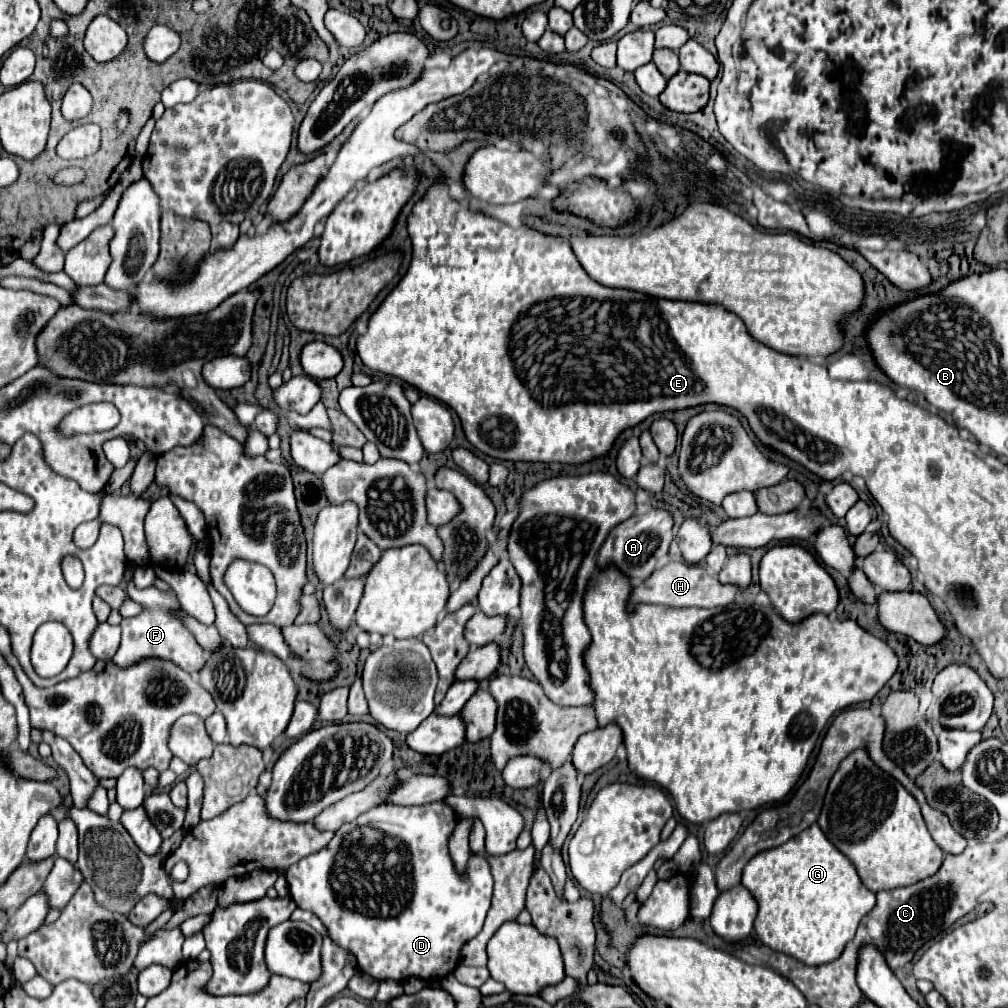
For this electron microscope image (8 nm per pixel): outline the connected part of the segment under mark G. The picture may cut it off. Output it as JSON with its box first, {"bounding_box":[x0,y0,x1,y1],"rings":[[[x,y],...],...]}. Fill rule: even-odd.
{"bounding_box":[741,824,875,966],"rings":[[[817,824],[783,846],[749,860],[741,884],[751,890],[759,904],[755,932],[763,944],[809,966],[821,966],[841,956],[861,918],[875,906],[875,892],[863,886],[857,868],[825,838]]]}

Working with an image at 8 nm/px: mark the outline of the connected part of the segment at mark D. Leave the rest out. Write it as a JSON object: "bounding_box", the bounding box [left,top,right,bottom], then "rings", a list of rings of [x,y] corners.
{"bounding_box":[285,800,493,982],"rings":[[[443,800],[423,806],[389,804],[373,808],[357,820],[343,824],[325,848],[285,870],[289,894],[299,908],[315,914],[329,938],[355,954],[359,970],[375,980],[403,982],[411,976],[443,980],[459,966],[461,946],[479,934],[493,896],[493,876],[483,854],[471,854],[467,878],[461,878],[453,870],[447,842],[455,824],[457,816],[453,808]]]}

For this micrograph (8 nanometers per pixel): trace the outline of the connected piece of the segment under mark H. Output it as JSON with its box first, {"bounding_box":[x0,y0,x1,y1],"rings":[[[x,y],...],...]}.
{"bounding_box":[627,562,737,612],"rings":[[[669,562],[667,566],[655,570],[645,582],[633,586],[627,610],[633,612],[639,604],[661,604],[665,608],[715,608],[729,604],[735,592],[737,586],[719,584],[719,580],[709,576],[709,572],[701,566],[691,566],[691,564],[687,566],[685,562]]]}

